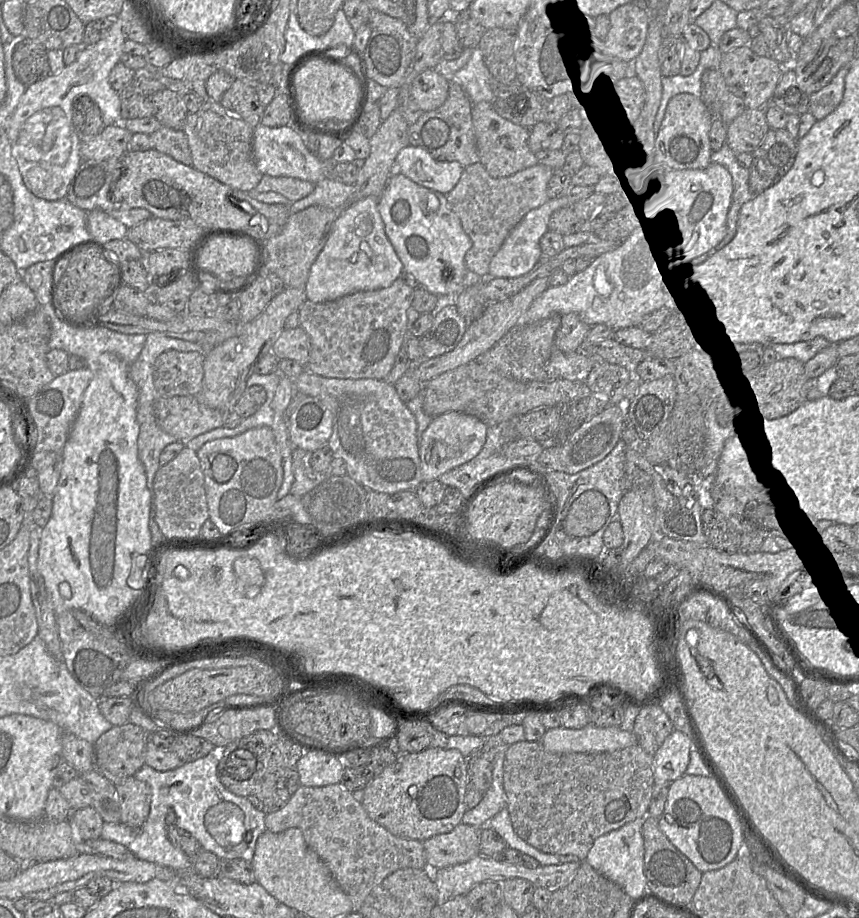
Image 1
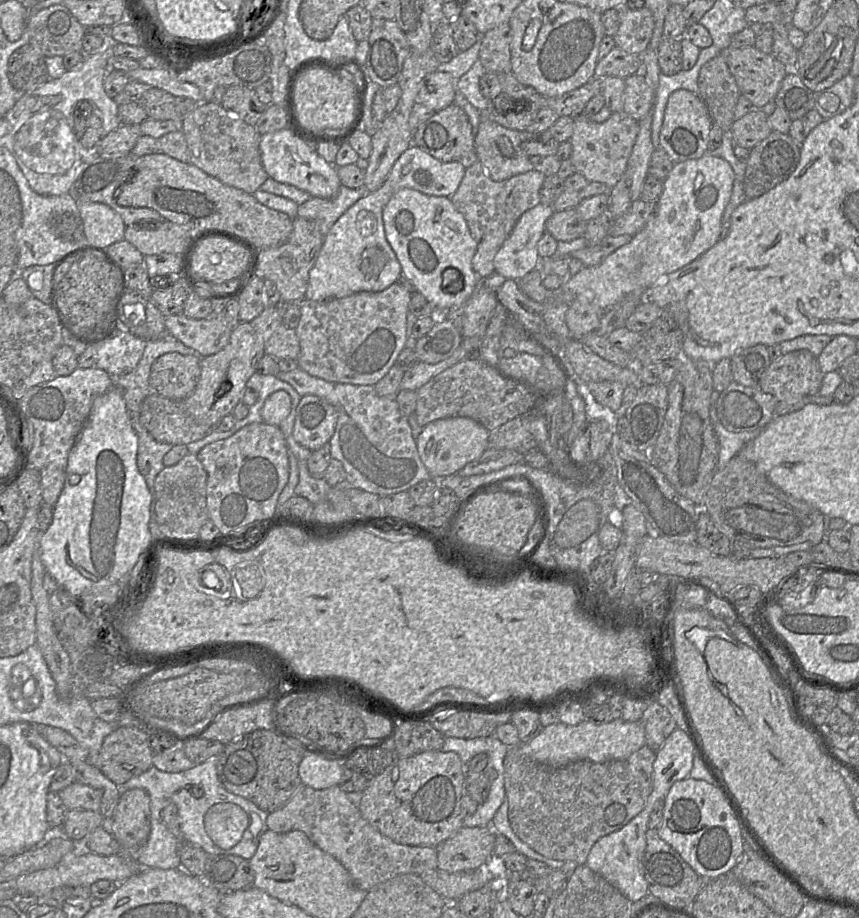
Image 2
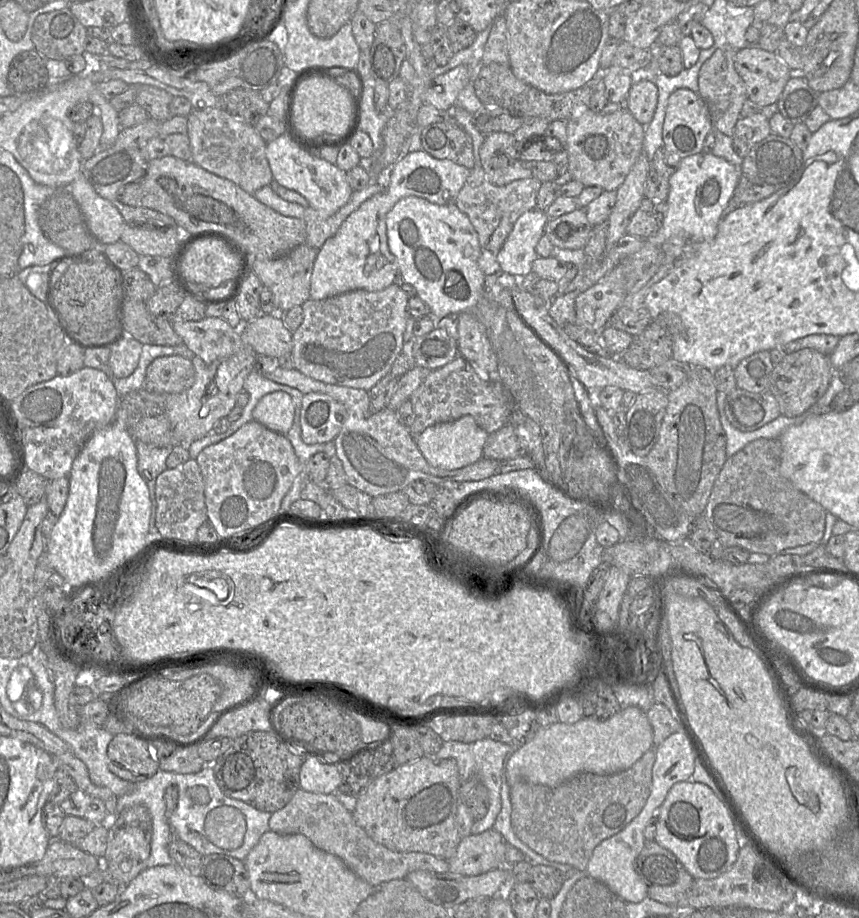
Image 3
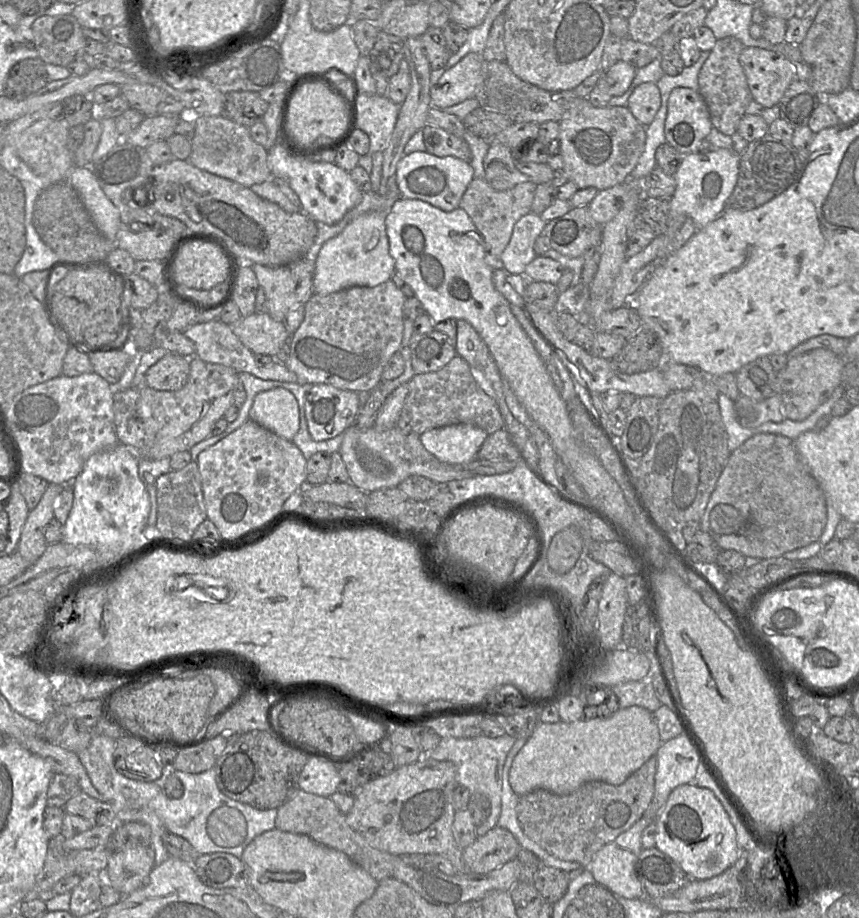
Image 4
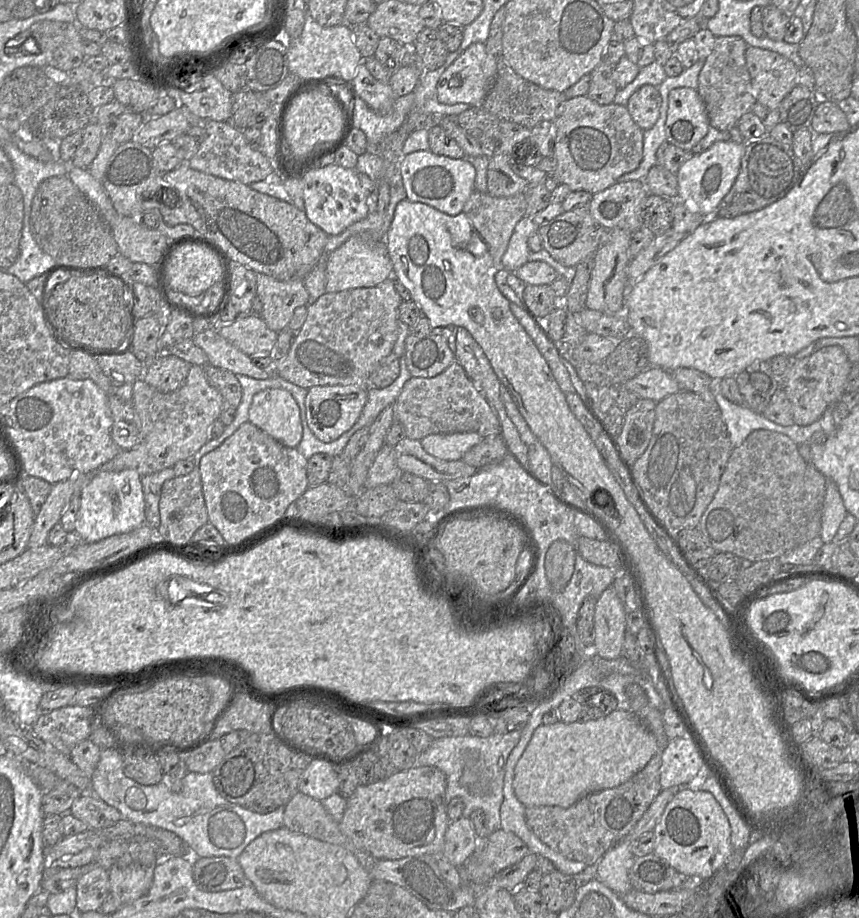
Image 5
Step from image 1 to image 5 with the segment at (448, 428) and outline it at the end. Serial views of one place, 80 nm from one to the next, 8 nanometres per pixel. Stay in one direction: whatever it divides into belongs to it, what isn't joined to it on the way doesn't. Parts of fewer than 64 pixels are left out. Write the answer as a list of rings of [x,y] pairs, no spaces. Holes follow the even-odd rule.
[[[476,432],[436,433],[420,440],[429,454],[443,460],[461,460],[483,437]]]

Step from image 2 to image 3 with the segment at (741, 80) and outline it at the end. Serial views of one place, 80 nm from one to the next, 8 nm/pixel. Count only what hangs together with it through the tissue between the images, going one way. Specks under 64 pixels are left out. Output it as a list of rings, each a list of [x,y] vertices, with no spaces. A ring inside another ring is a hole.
[[[759,47],[738,50],[735,69],[745,83],[748,98],[759,107],[777,103],[794,74],[774,52]]]

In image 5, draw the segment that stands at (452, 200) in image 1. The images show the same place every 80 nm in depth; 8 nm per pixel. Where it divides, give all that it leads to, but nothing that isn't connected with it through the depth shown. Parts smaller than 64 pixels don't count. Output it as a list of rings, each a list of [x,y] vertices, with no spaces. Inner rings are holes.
[[[475,189],[466,201],[463,212],[487,243],[496,264],[502,265],[502,257],[508,247],[513,230],[516,224],[526,216],[526,207],[524,192],[510,197],[495,197],[488,192],[480,192]]]

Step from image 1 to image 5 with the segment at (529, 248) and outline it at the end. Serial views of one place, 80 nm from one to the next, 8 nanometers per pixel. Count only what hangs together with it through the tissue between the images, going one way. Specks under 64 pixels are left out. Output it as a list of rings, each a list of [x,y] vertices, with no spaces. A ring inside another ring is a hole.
[[[525,216],[515,226],[508,247],[502,257],[502,267],[514,273],[528,262],[530,249],[528,238],[537,232],[538,228],[532,218]]]

